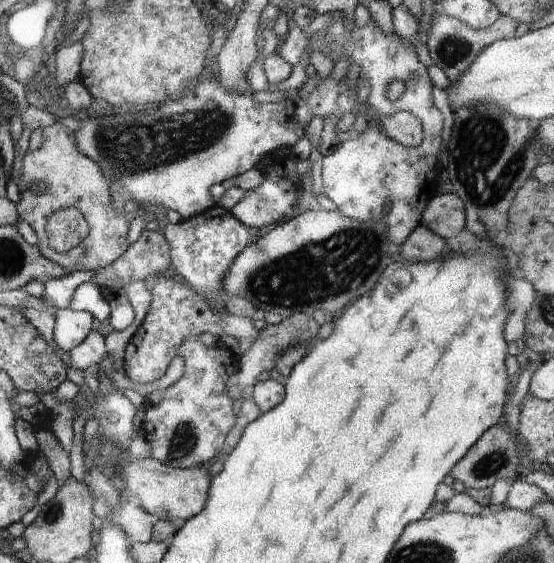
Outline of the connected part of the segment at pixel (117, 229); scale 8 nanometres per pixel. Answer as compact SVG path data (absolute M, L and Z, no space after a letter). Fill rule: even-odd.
M57 121L53 125L44 127L42 138L43 143L38 150L27 152L23 156L21 180L17 182L21 190L21 200L16 204L18 216L35 231L38 238L37 246L45 258L69 267L73 271L99 270L109 266L119 260L128 249L127 234L130 226L125 216L113 207L110 183L99 170L99 166L89 156L79 152L74 132L63 123ZM36 182L45 182L47 190L43 194L31 192L29 186ZM60 202L77 208L89 226L89 234L85 236L83 242L65 253L55 252L49 246L45 230L47 218L51 216L55 205Z

